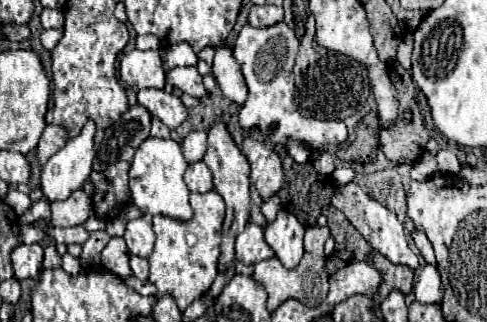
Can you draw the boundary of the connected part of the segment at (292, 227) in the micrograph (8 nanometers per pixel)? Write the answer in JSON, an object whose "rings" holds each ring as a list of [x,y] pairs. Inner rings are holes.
{"rings":[[[280,210],[278,218],[274,222],[270,222],[264,230],[268,246],[274,250],[276,258],[286,268],[296,268],[302,258],[304,230],[306,228],[296,220],[296,216],[286,210]]]}

